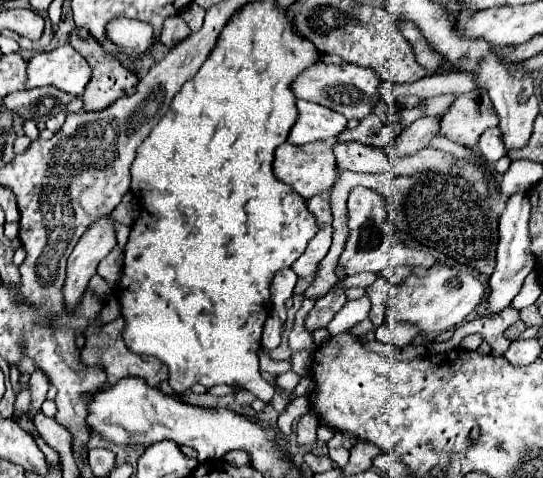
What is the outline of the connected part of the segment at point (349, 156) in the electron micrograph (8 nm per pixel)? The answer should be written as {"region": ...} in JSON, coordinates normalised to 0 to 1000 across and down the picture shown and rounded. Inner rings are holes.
{"region":[[[619,297],[615,326],[619,326],[622,356],[729,364],[729,343],[722,347],[707,310],[674,305],[663,297]]]}

